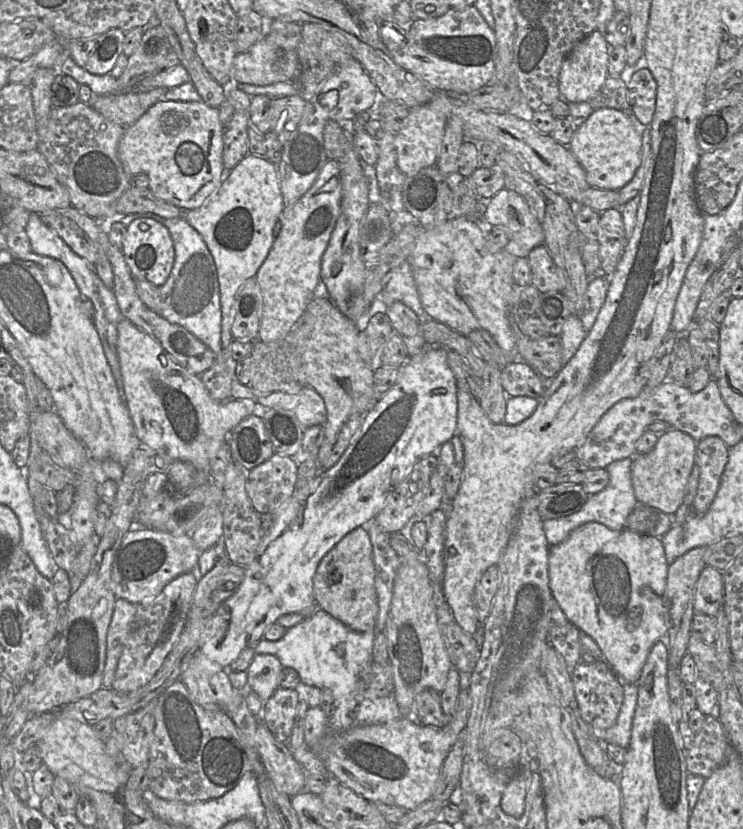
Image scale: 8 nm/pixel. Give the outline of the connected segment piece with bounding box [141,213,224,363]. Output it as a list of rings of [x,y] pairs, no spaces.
[[[152,213],[141,214],[163,224],[169,231],[174,246],[174,264],[166,282],[159,287],[157,311],[170,323],[184,327],[216,355],[223,363],[221,349],[221,306],[218,276],[214,259],[201,235],[183,218],[166,219]]]

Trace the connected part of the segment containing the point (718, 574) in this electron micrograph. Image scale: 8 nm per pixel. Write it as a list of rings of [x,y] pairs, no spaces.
[[[706,565],[696,582],[694,592],[694,613],[716,617],[723,607],[724,581],[722,571]]]

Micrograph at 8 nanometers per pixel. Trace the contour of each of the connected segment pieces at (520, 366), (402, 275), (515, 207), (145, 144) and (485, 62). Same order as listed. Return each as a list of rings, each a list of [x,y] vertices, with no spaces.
[[[513,360],[506,366],[501,368],[501,384],[508,397],[528,396],[539,398],[543,396],[546,388],[544,381],[551,379],[543,379],[529,364],[524,361]]]
[[[404,261],[391,272],[391,278],[379,294],[378,299],[386,307],[394,302],[402,302],[412,309],[424,322],[433,319],[427,315],[422,305],[409,261]]]
[[[503,188],[486,202],[483,218],[493,226],[503,227],[510,236],[505,249],[517,257],[527,257],[530,251],[544,243],[544,232],[526,200],[518,193]]]
[[[159,100],[124,131],[118,144],[118,157],[126,174],[131,178],[131,185],[133,176],[146,174],[149,177],[148,189],[151,193],[182,211],[201,207],[231,171],[226,170],[222,162],[224,128],[219,120],[219,111],[217,108],[207,106],[202,100],[192,102]]]
[[[475,6],[465,9],[450,8],[445,14],[432,19],[414,19],[407,32],[407,42],[403,48],[389,52],[394,62],[401,68],[421,78],[437,91],[453,95],[467,95],[487,85],[495,71],[496,38]]]

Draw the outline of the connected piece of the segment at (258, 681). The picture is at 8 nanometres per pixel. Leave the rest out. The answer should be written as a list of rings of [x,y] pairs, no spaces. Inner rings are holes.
[[[255,654],[247,671],[248,690],[253,691],[262,701],[269,699],[279,688],[284,666],[280,660],[271,654]]]

